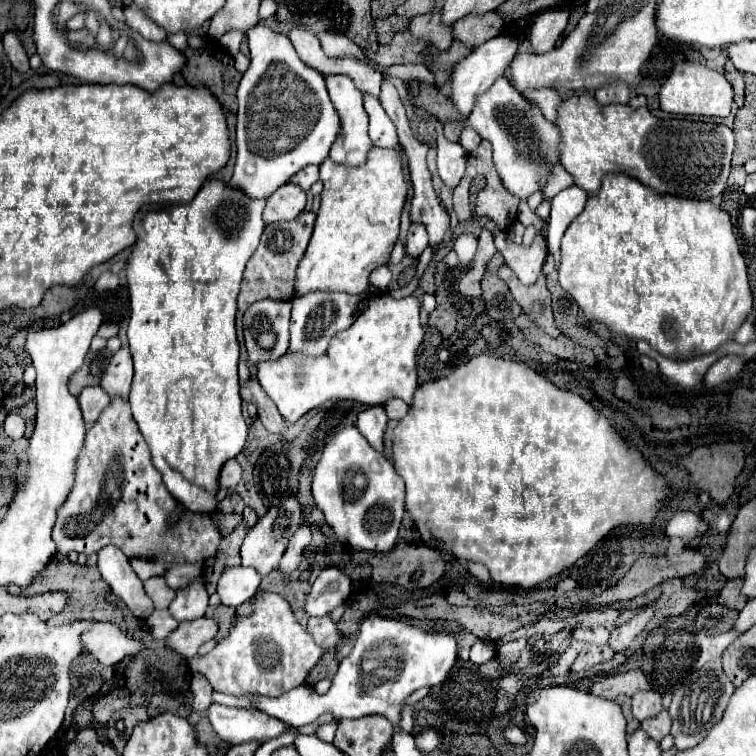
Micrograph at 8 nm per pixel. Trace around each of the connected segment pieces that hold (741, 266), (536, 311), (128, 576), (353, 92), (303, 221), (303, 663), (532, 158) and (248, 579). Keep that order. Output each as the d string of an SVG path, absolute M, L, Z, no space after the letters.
M609 172L603 176L601 188L597 194L587 198L587 204L583 212L569 224L569 228L563 234L561 240L561 264L559 264L559 284L563 290L567 290L577 306L585 312L589 320L601 320L611 332L623 334L629 340L647 340L657 352L661 352L667 358L697 358L713 352L721 344L733 340L733 332L745 322L753 300L751 300L751 290L747 282L747 264L739 252L737 238L733 234L733 224L727 214L727 210L715 206L711 200L695 200L695 198L685 198L685 196L667 196L667 194L657 194L655 190L647 188L641 184L637 178L631 178L627 174L617 174Z
M503 264L497 270L497 276L509 286L511 294L521 304L523 312L535 324L539 324L553 338L557 338L561 334L559 328L555 326L555 318L553 318L553 310L551 310L551 294L545 286L545 276L541 276L533 286L525 286L519 282L519 278L513 274L513 270L507 264Z
M114 545L97 552L98 570L111 590L127 604L127 608L141 620L153 614L153 600L145 594L143 582L135 576L127 556Z
M327 74L325 76L325 84L327 84L329 96L331 96L331 100L333 100L337 112L339 112L339 118L343 120L343 136L339 136L339 140L333 144L329 158L333 162L339 162L339 164L359 166L359 164L363 164L363 160L367 158L367 152L373 146L373 142L371 142L371 138L367 134L367 112L363 108L361 94L355 88L355 84L343 74Z
M301 212L299 218L291 222L279 222L279 224L271 224L265 228L261 236L261 244L249 258L245 272L243 272L241 292L237 296L239 312L245 312L247 306L263 298L291 300L295 296L295 270L307 250L307 244L313 232L313 222L315 222L313 212Z
M259 592L249 618L235 620L225 640L219 640L207 656L195 656L189 662L191 672L201 672L213 690L233 696L281 696L303 686L309 672L327 650L315 644L313 636L301 628L291 604L275 592Z
M505 78L495 80L495 84L479 96L483 96L483 126L479 114L469 116L463 126L479 128L481 138L493 144L495 168L505 188L519 198L529 198L533 192L541 190L541 182L545 180L543 168L547 168L545 162L559 160L559 132L555 124L547 122L533 104L511 88Z
M245 566L225 568L217 584L217 594L221 596L221 602L225 606L237 608L257 594L259 584L261 584L261 576L253 568L245 568Z

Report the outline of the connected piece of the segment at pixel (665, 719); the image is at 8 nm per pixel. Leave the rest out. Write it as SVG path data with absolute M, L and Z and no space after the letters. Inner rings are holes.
M663 710L659 716L651 718L651 720L643 720L641 722L641 728L657 742L661 742L667 734L669 734L669 728L671 728L671 718L669 714Z

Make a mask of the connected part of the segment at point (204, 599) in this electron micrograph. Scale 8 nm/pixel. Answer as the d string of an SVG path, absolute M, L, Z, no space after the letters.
M197 580L195 584L191 584L191 588L177 590L177 596L171 602L169 612L177 622L191 622L205 616L207 602L209 602L209 596L203 588L203 582Z

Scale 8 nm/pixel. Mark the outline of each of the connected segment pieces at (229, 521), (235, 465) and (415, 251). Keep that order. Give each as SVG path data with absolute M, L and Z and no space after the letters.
M217 512L215 516L213 516L213 522L215 522L215 526L219 528L219 532L221 532L221 536L227 536L227 534L231 534L239 524L241 524L241 520L243 520L243 516L241 514L223 514L223 512Z
M229 460L229 464L223 466L219 486L221 488L227 488L227 490L233 490L239 484L239 480L241 480L241 472L243 472L241 470L241 464L237 460Z
M413 224L413 226L409 228L409 232L407 232L407 256L419 258L427 244L429 244L429 240L427 240L425 228Z

